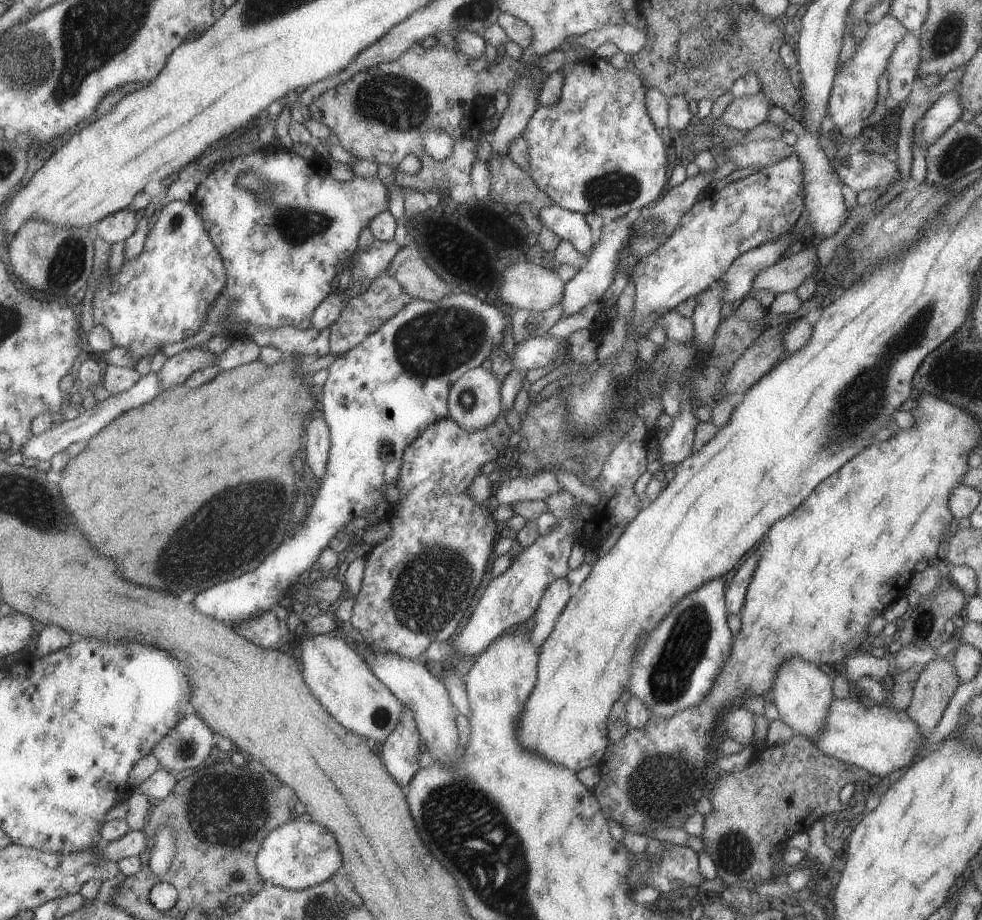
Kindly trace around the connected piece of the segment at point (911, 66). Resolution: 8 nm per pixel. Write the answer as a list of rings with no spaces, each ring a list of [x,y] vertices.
[[[906,31],[905,36],[893,46],[887,62],[888,110],[897,107],[908,98],[911,82],[915,80],[919,64],[919,40],[913,33]]]

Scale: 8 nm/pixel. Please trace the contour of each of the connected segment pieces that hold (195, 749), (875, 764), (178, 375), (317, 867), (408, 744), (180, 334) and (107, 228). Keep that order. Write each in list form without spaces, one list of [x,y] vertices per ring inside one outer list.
[[[188,712],[177,726],[169,730],[150,754],[157,759],[158,768],[177,774],[203,762],[213,748],[213,734],[194,712]]]
[[[855,696],[843,700],[833,698],[827,708],[825,724],[821,734],[811,740],[811,744],[825,756],[843,763],[853,764],[867,774],[880,779],[894,777],[912,764],[917,746],[926,734],[921,734],[917,724],[909,718],[906,711],[874,705],[865,708]]]
[[[200,347],[183,350],[167,358],[161,370],[156,373],[159,386],[161,389],[167,389],[183,385],[193,372],[215,365],[215,360],[217,360],[215,354],[201,350]]]
[[[297,818],[271,830],[265,836],[253,862],[256,873],[264,884],[285,890],[311,888],[330,880],[341,869],[341,856],[333,834],[317,822],[301,822]]]
[[[403,706],[401,718],[395,730],[382,743],[380,754],[380,760],[387,774],[403,789],[419,769],[417,764],[420,754],[419,739],[413,714],[407,706]]]
[[[173,200],[163,205],[155,224],[151,224],[147,232],[143,248],[143,252],[137,258],[123,260],[111,279],[108,278],[107,266],[91,294],[93,324],[101,324],[109,332],[113,346],[125,348],[134,362],[147,355],[153,357],[165,344],[181,342],[197,334],[203,322],[215,311],[211,304],[218,300],[226,280],[221,258],[190,202]]]
[[[131,206],[105,216],[95,225],[97,236],[109,245],[125,241],[135,232],[135,211]]]

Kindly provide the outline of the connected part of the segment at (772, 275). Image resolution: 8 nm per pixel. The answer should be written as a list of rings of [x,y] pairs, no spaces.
[[[802,248],[797,254],[785,256],[763,268],[751,282],[752,291],[763,289],[774,296],[795,292],[807,276],[814,275],[817,263],[815,248]]]

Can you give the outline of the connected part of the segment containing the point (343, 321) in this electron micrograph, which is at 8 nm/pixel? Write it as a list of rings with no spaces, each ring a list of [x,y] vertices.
[[[385,272],[371,280],[365,292],[350,298],[345,304],[345,308],[341,310],[339,318],[333,322],[332,326],[328,327],[330,353],[342,354],[349,348],[354,348],[363,342],[367,336],[373,334],[383,322],[395,316],[407,302],[412,302],[412,300],[401,289],[399,283]]]

